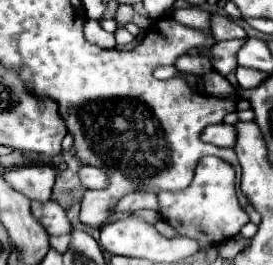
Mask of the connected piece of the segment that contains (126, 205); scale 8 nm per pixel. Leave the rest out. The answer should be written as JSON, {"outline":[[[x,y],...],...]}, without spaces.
{"outline":[[[143,191],[123,195],[113,211],[115,213],[135,213],[139,209],[155,209],[157,211],[157,195],[155,193],[143,193]]]}

